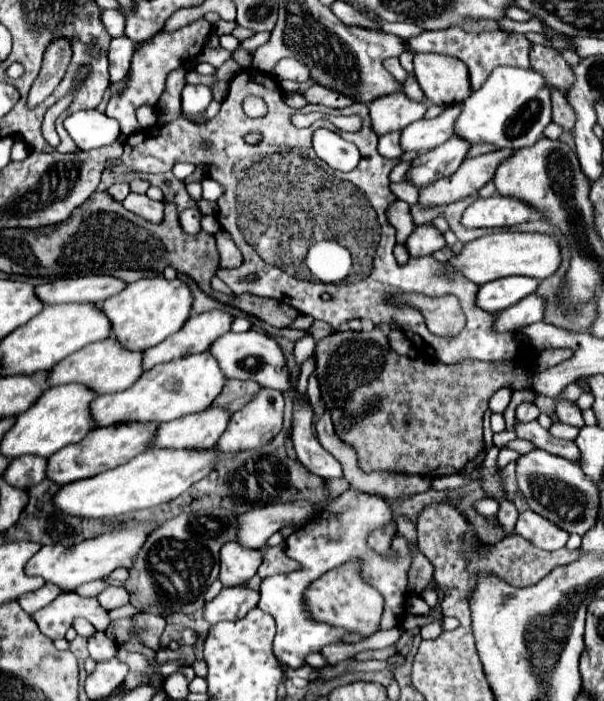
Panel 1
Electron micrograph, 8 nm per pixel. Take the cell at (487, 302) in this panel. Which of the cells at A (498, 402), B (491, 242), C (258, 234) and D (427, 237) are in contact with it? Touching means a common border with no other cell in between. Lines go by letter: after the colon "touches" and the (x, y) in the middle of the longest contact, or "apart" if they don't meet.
A: apart
B: touches (511, 275)
C: touches (481, 307)
D: apart

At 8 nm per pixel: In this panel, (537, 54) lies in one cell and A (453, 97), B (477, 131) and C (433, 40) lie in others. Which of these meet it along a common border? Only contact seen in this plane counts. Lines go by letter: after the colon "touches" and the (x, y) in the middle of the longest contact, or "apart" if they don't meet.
A: apart
B: touches (542, 75)
C: touches (528, 55)

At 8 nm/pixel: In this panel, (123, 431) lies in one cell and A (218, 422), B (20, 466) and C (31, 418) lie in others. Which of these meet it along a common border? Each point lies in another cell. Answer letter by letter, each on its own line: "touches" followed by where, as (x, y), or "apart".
A: touches (155, 435)
B: touches (46, 468)
C: touches (74, 442)

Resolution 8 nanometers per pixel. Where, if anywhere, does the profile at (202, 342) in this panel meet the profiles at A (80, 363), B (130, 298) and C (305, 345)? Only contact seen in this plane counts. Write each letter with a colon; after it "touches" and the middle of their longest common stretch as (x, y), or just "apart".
A: touches (143, 360)
B: touches (170, 335)
C: apart

